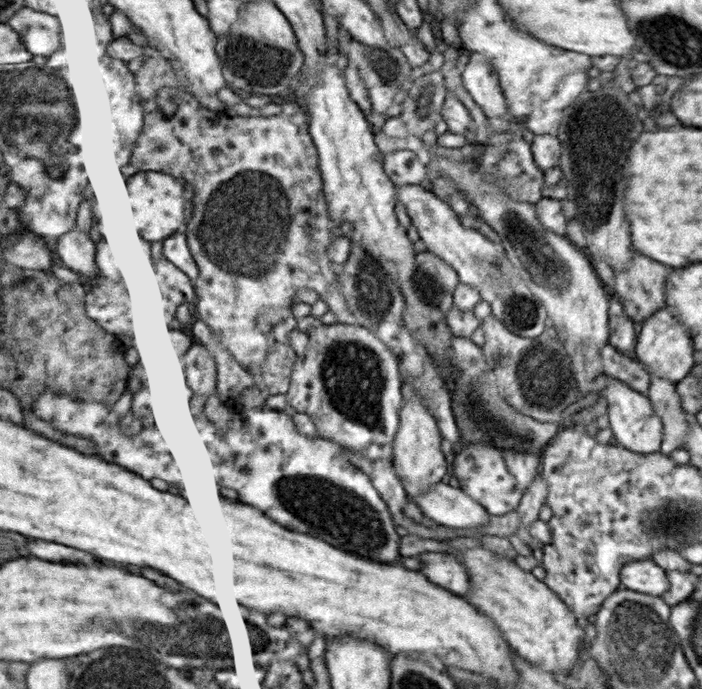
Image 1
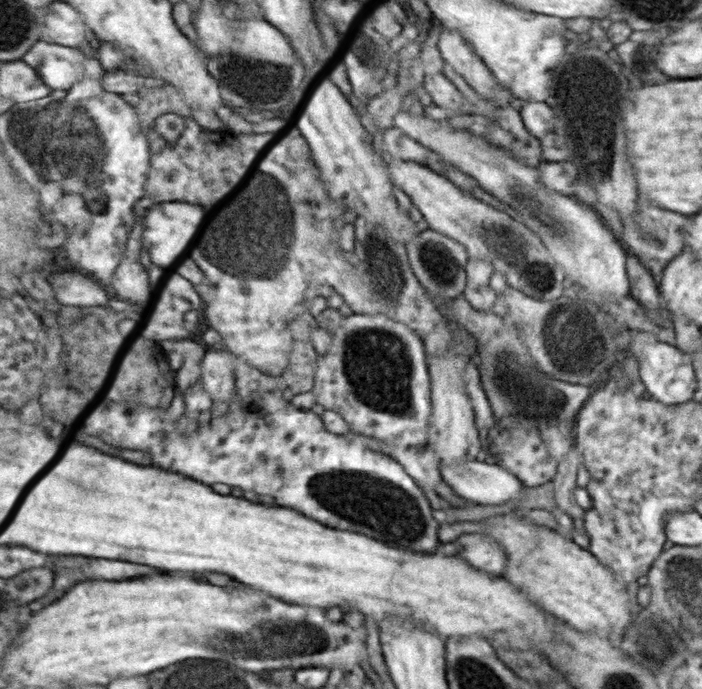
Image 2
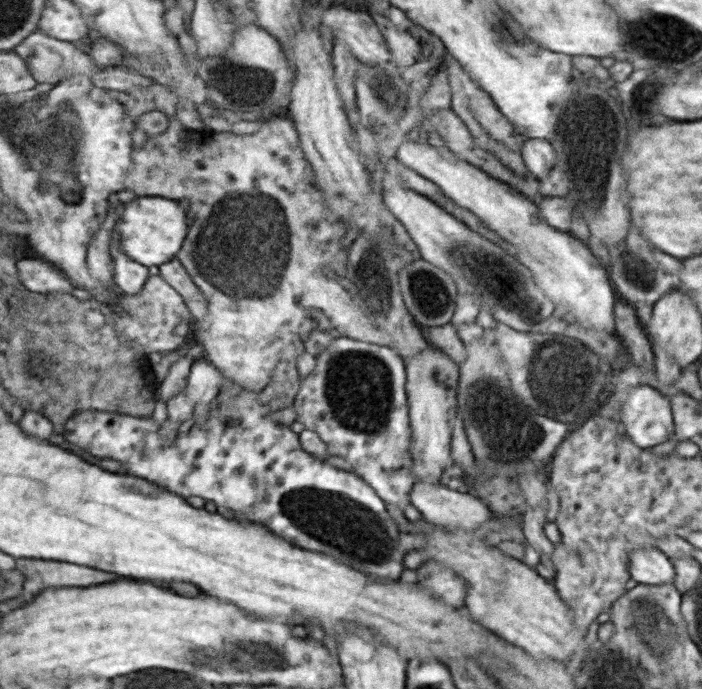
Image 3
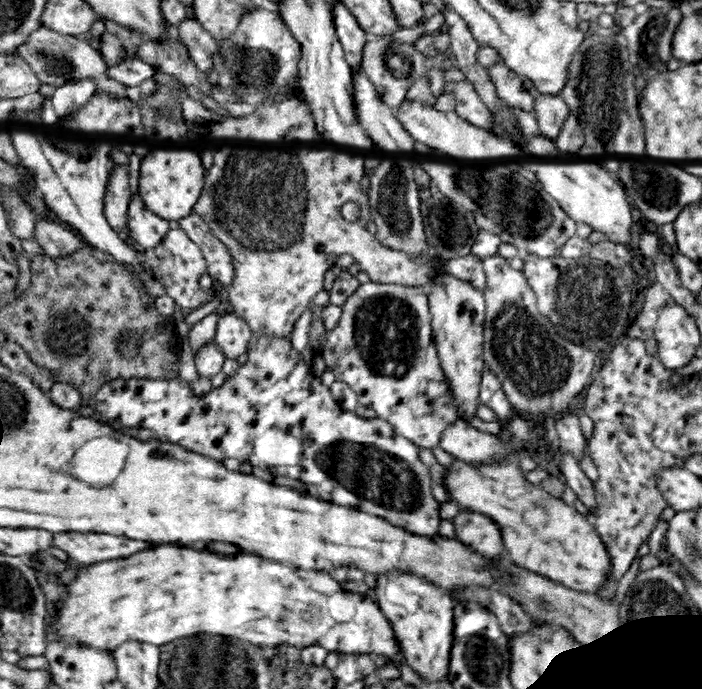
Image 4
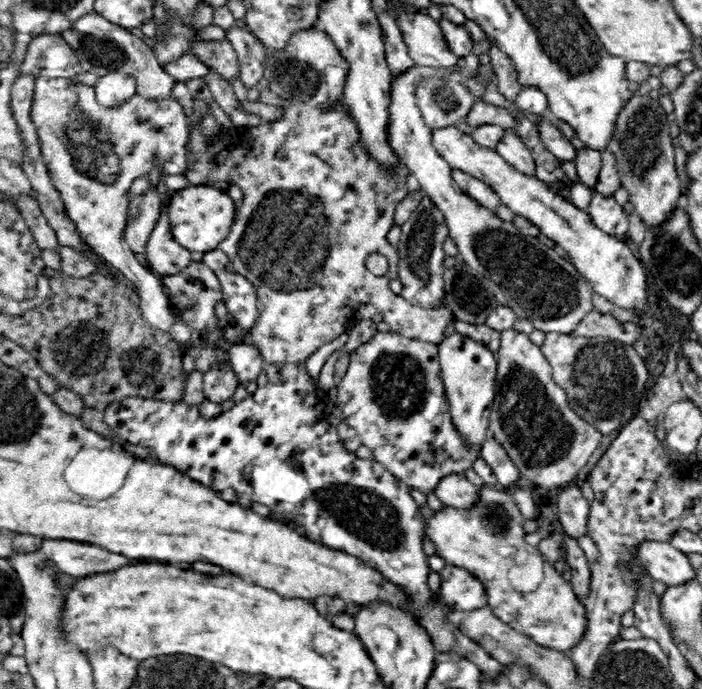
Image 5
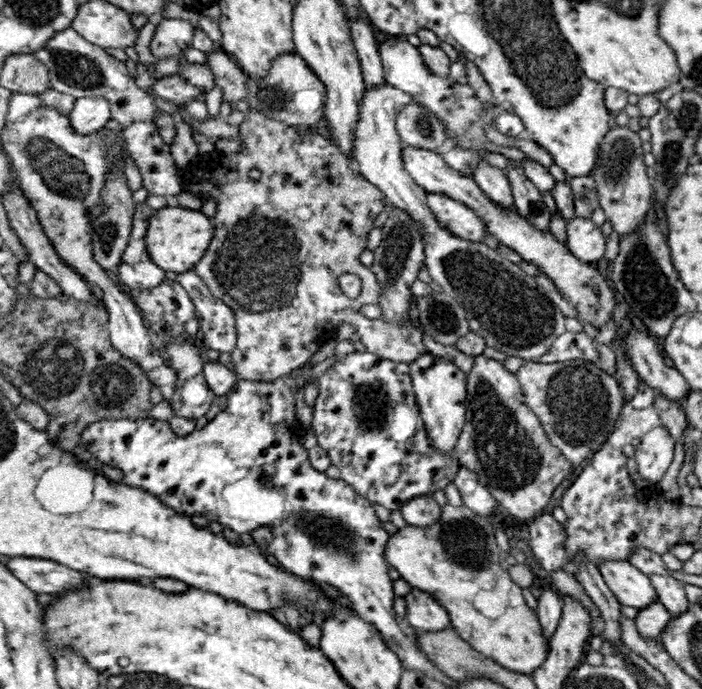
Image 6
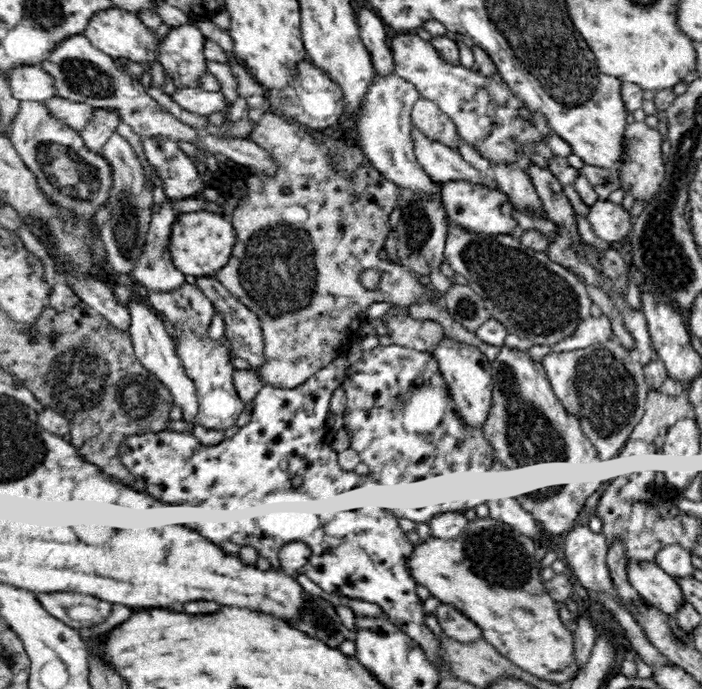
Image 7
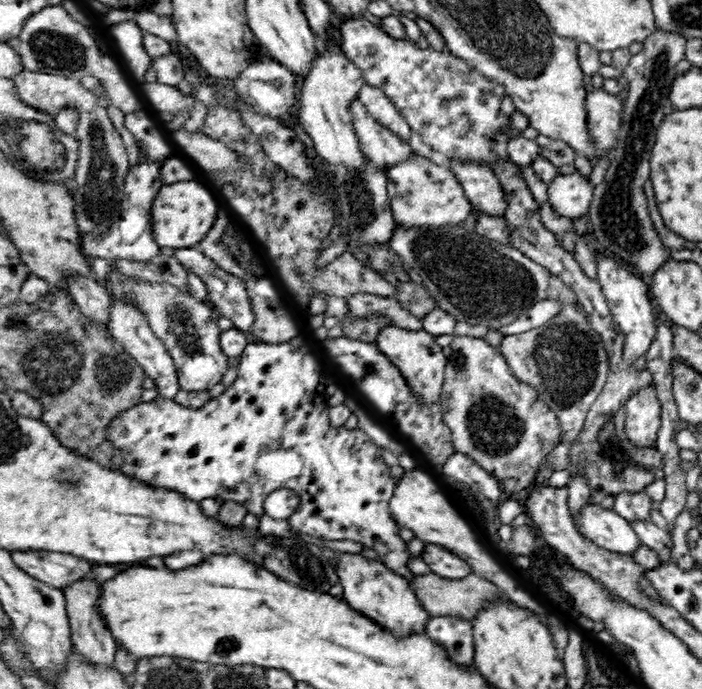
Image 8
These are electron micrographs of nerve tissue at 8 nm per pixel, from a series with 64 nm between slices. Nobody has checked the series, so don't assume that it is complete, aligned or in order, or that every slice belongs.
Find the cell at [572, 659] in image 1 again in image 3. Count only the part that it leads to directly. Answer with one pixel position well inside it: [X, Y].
[517, 604]

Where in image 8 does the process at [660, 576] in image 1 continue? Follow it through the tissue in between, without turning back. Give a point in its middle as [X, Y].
[604, 527]

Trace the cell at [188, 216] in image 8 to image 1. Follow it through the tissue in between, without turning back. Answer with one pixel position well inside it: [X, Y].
[152, 206]

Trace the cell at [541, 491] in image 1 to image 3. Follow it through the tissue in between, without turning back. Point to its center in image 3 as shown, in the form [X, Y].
[535, 522]

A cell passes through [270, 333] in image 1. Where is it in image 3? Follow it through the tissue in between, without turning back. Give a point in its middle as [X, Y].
[288, 381]

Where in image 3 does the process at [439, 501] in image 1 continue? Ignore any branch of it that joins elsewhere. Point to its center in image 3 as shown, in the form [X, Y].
[440, 506]

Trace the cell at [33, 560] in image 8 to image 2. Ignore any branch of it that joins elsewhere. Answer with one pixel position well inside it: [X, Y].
[105, 570]

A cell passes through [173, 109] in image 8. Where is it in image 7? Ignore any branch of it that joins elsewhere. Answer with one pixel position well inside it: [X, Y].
[199, 100]

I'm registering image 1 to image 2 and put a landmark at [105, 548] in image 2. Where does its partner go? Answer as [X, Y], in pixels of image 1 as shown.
[42, 529]

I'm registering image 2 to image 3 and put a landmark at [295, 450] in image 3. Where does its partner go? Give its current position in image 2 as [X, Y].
[320, 432]

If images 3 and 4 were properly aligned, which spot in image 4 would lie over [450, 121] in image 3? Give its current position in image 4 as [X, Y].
[457, 83]

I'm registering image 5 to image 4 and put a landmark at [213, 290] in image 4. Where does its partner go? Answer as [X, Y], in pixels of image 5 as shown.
[228, 322]

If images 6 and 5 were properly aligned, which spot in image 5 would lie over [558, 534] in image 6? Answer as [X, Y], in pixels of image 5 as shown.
[589, 510]

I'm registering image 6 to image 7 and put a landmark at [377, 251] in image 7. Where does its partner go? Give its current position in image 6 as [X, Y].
[359, 255]

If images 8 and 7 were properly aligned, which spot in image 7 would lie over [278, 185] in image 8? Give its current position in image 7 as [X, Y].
[333, 195]

